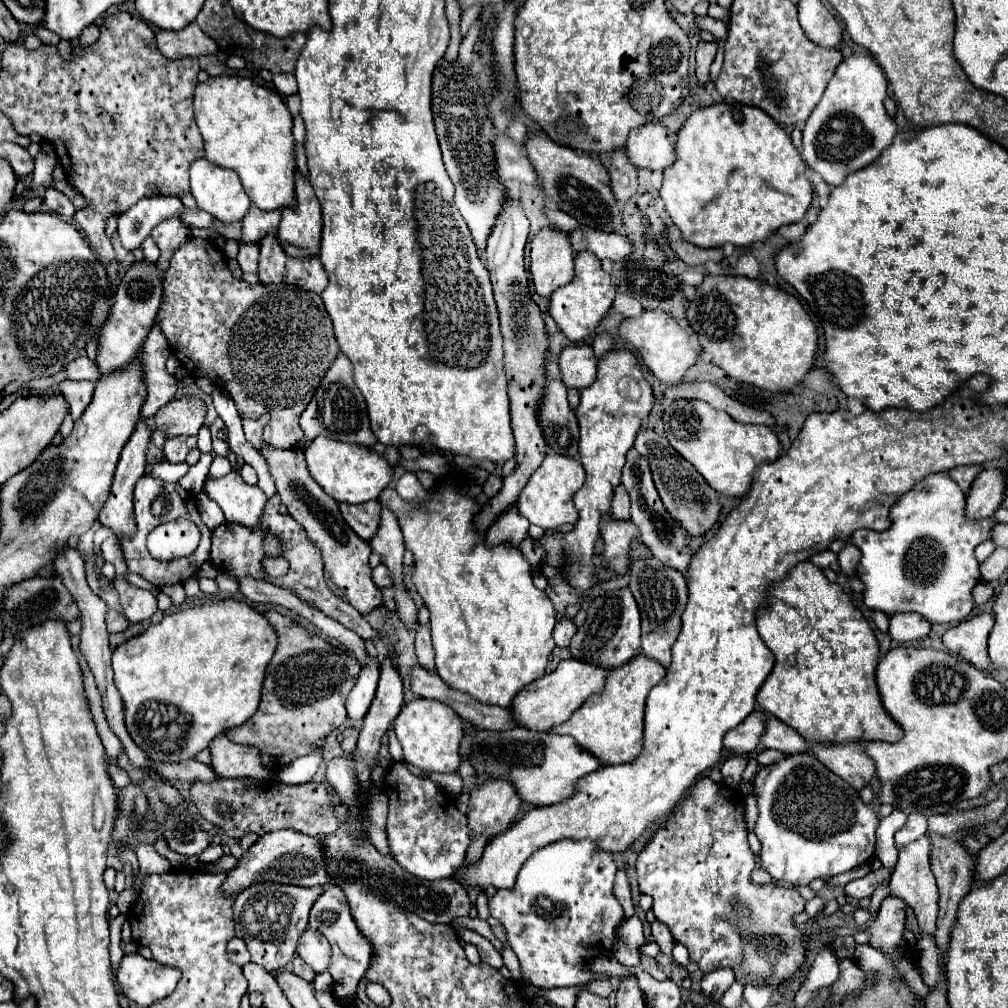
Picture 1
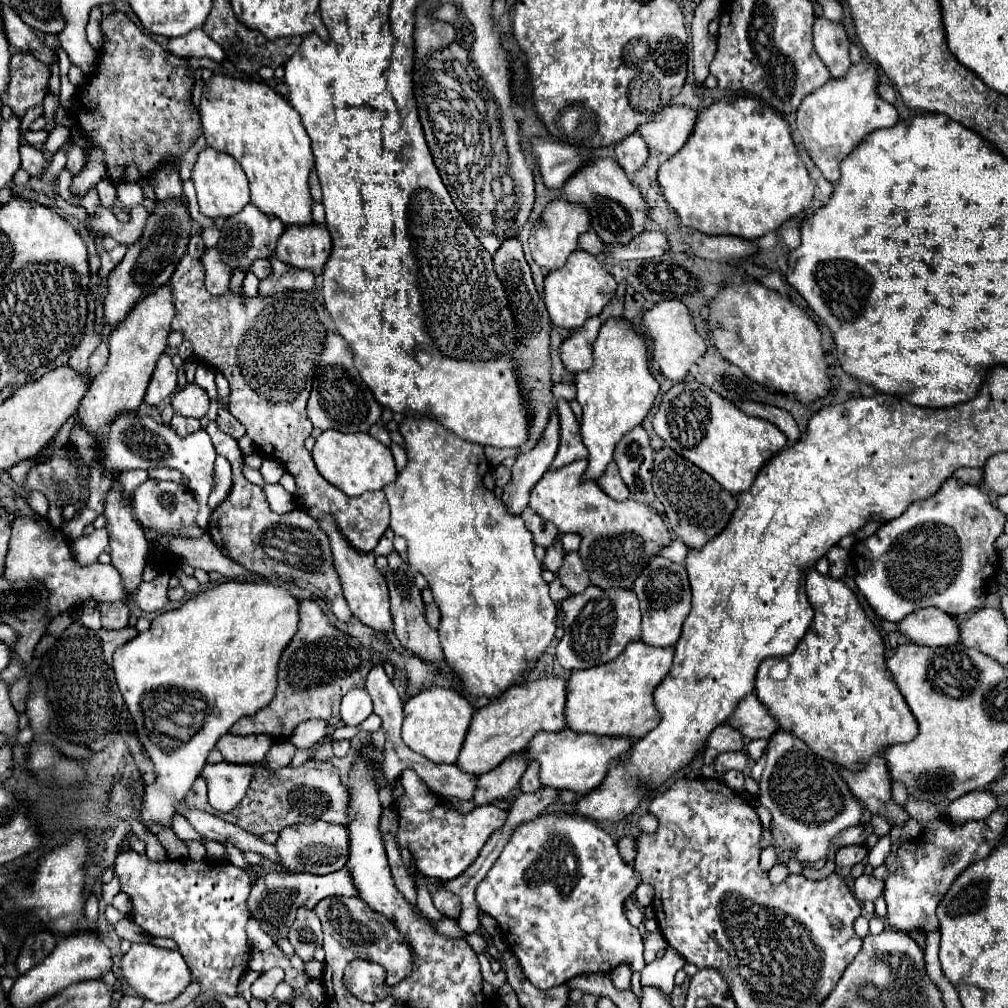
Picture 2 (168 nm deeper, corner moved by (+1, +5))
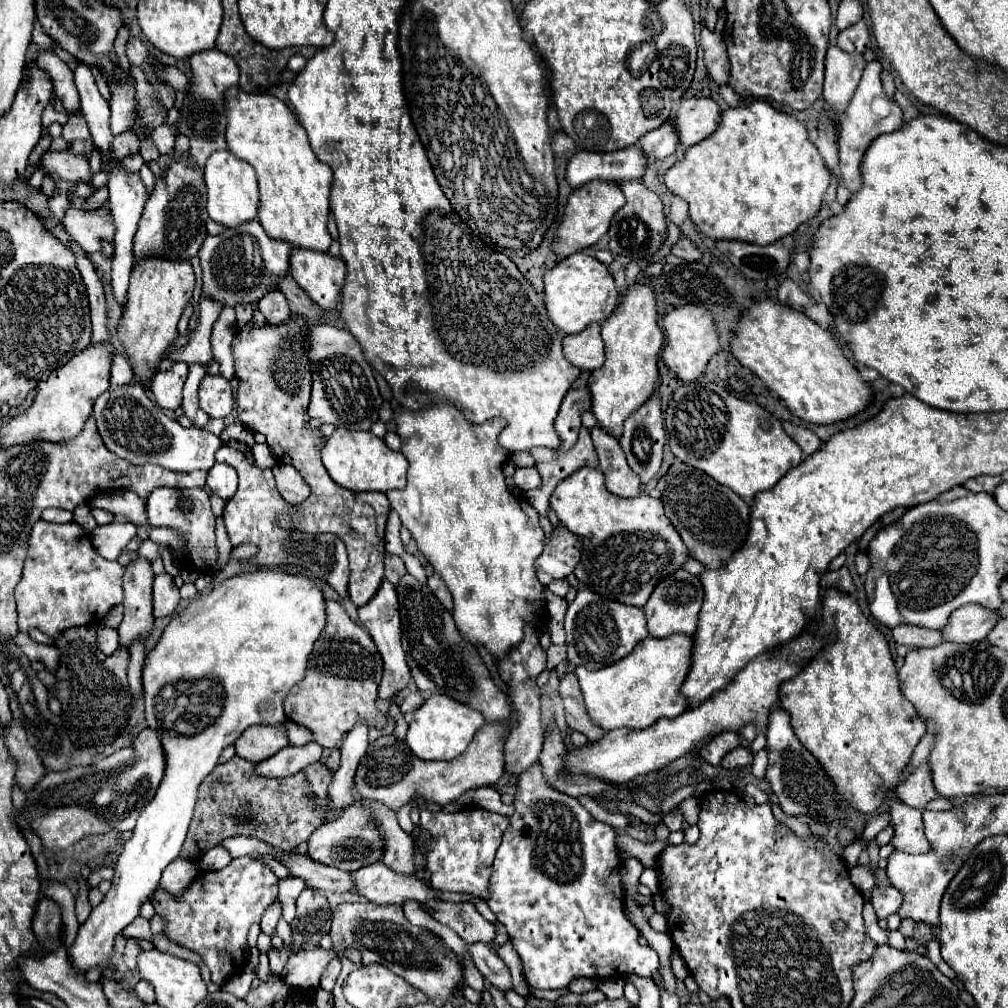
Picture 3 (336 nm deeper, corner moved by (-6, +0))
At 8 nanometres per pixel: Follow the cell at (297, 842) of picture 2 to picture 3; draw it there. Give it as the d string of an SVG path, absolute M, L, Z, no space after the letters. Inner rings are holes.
M348 807L338 819L334 821L326 821L322 827L318 827L308 843L308 851L306 855L322 865L330 865L342 871L356 871L358 867L366 867L370 863L376 863L376 859L380 861L382 857L382 841L378 837L378 831L372 827L370 823L370 813L364 807Z

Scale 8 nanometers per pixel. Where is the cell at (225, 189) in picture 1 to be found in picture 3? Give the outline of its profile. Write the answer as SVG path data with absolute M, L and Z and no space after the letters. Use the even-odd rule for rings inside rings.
M214 151L214 155L210 155L204 167L204 183L206 183L206 193L208 193L206 209L212 221L226 227L236 227L256 217L258 183L256 183L256 173L252 165L248 165L246 161L234 157L230 151Z

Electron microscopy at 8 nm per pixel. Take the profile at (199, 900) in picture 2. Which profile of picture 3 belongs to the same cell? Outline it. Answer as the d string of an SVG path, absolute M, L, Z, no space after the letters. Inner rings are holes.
M238 857L220 871L200 871L182 895L172 895L170 891L156 887L148 901L154 905L156 915L166 919L164 935L180 947L198 953L212 971L212 983L222 987L240 969L236 957L246 957L250 925L260 921L276 895L278 877L252 857Z

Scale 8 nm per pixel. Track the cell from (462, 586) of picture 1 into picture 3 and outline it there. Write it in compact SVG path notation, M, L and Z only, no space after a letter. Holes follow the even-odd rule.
M430 405L428 409L422 411L410 411L410 409L402 409L402 413L394 415L394 421L398 425L398 435L402 439L402 455L406 455L410 467L408 467L408 485L402 491L388 491L386 497L390 499L392 509L400 515L402 525L412 533L418 551L424 555L424 561L430 563L434 567L436 575L442 575L442 581L446 583L448 591L452 593L452 601L454 601L454 609L452 609L452 617L454 623L458 627L458 633L462 635L462 639L466 639L474 649L484 647L488 653L492 653L494 661L498 659L506 659L506 653L510 653L510 649L514 649L526 633L526 627L532 627L536 631L544 626L546 620L546 606L542 595L544 586L534 571L534 563L538 559L538 555L542 555L542 547L544 547L544 531L540 527L540 515L534 511L534 507L530 509L528 505L524 505L518 497L512 497L508 493L508 487L504 483L504 475L502 475L502 463L508 459L508 451L502 449L496 441L498 433L504 427L502 419L488 419L482 425L470 425L462 413L458 409L454 409L452 405ZM528 597L534 597L534 601L528 601ZM541 623L541 624L540 624Z

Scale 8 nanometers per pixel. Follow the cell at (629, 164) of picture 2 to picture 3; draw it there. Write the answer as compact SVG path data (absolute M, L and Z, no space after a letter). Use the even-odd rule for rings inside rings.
M666 121L662 127L646 133L636 147L642 147L642 151L646 151L646 155L650 155L650 163L662 161L666 157L670 157L676 149L678 149L678 137L674 133L674 127L670 121Z

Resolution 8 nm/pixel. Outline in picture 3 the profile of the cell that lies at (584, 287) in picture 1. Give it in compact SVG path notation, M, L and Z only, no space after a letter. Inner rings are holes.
M574 253L544 273L544 305L552 323L566 335L584 331L594 321L606 321L618 305L614 277L596 257Z

